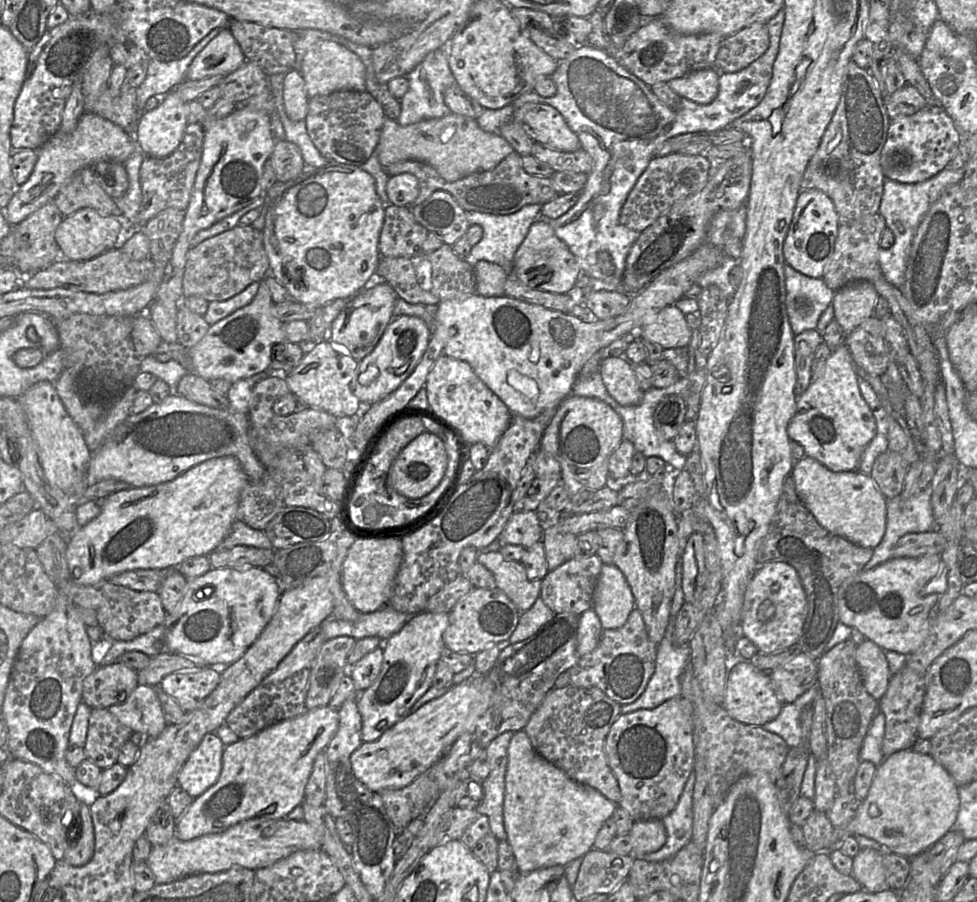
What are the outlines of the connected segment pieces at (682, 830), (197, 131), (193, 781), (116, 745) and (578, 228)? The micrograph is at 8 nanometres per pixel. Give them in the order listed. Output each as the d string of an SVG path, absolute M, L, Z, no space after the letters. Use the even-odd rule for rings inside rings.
M692 771L687 779L687 782L684 786L684 789L682 791L682 794L679 798L679 801L675 808L668 814L666 815L663 819L663 825L665 826L666 834L667 834L667 839L665 844L657 851L645 854L641 856L641 858L635 858L635 859L642 859L650 862L659 862L663 860L668 860L672 858L679 850L681 850L684 846L686 846L689 842L692 841L692 836L693 836L693 793L694 793L694 786L695 786L695 781L696 781L696 775L694 771Z
M191 120L175 151L166 157L145 156L140 167L142 201L135 218L134 229L142 228L148 220L167 208L185 211L188 207L196 173L203 151L204 130L196 120Z
M215 732L207 733L182 766L177 785L193 798L202 795L221 774L224 748Z
M93 708L84 745L86 757L102 770L117 763L122 745L130 739L126 729L108 708Z
M782 8L767 22L769 46L764 54L738 72L719 73L718 94L708 104L698 104L681 97L679 108L672 110L655 96L650 86L619 65L614 57L589 44L579 45L567 58L557 61L557 69L550 76L557 87L554 96L542 97L532 91L510 103L514 111L525 103L544 103L557 109L578 136L581 148L593 160L593 169L576 204L560 217L549 220L556 236L574 255L581 274L595 281L592 287L620 290L627 255L640 233L620 224L619 215L629 192L653 158L655 149L681 134L724 129L757 106L771 81L783 23ZM596 204L605 207L605 214L599 220L593 216ZM600 252L611 256L613 273L605 274L601 270Z

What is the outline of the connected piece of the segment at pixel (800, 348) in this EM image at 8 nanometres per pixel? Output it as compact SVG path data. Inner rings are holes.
M816 329L805 330L795 335L796 397L803 394L812 381L811 366L815 352L822 341L821 332Z

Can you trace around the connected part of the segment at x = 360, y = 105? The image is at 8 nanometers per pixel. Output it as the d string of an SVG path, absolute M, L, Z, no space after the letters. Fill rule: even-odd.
M339 90L309 99L305 118L307 133L328 165L352 165L360 167L375 151L383 123L385 110L367 91Z

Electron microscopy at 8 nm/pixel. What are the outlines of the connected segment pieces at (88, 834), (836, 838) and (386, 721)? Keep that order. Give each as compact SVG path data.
M80 802L81 834L75 845L68 846L64 861L72 866L87 864L94 855L95 835L90 807Z
M913 749L897 751L885 757L877 767L868 795L861 801L854 818L845 827L834 828L832 846L839 847L847 837L859 834L875 840L892 853L911 858L928 850L953 828L960 804L958 788L948 771L930 754Z
M419 612L410 616L400 631L383 642L380 673L374 683L357 696L363 742L378 740L386 730L409 715L412 705L432 686L437 663L446 647L443 634L448 618L445 612Z

